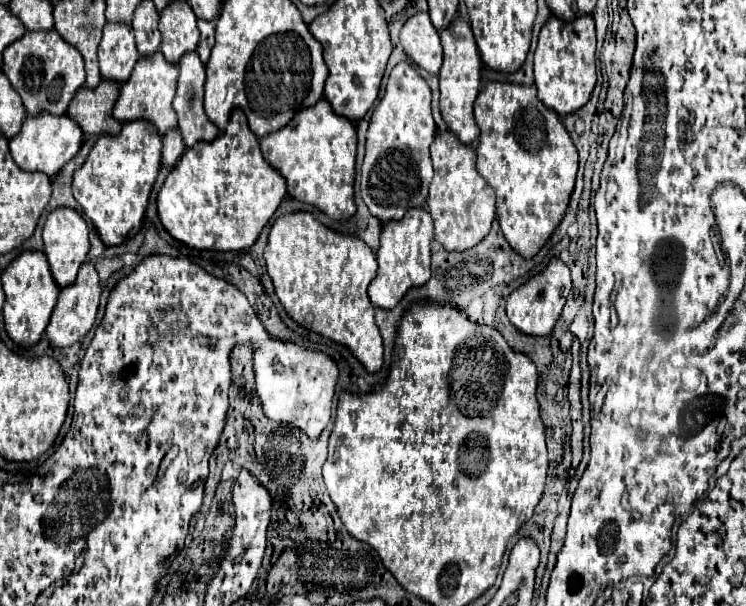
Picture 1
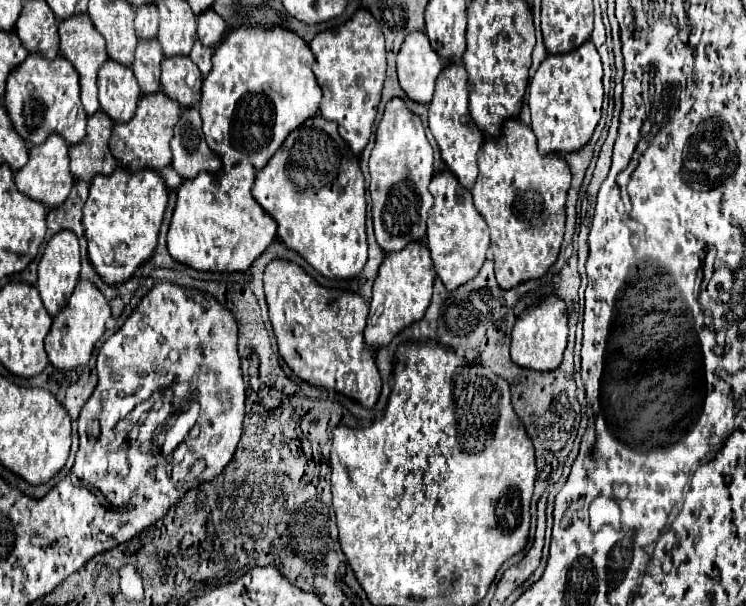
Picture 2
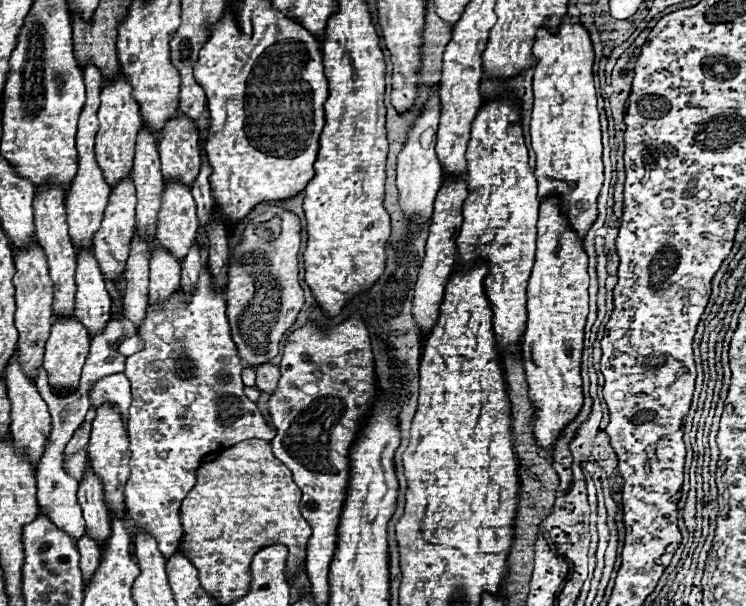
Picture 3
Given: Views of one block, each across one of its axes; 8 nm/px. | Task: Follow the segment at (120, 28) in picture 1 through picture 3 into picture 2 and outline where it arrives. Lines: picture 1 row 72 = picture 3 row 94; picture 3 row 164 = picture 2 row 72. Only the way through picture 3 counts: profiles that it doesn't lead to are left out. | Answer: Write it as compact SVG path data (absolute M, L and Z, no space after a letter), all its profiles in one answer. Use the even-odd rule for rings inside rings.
M108 60L98 74L98 100L100 108L114 122L128 122L138 106L140 88L130 68Z

